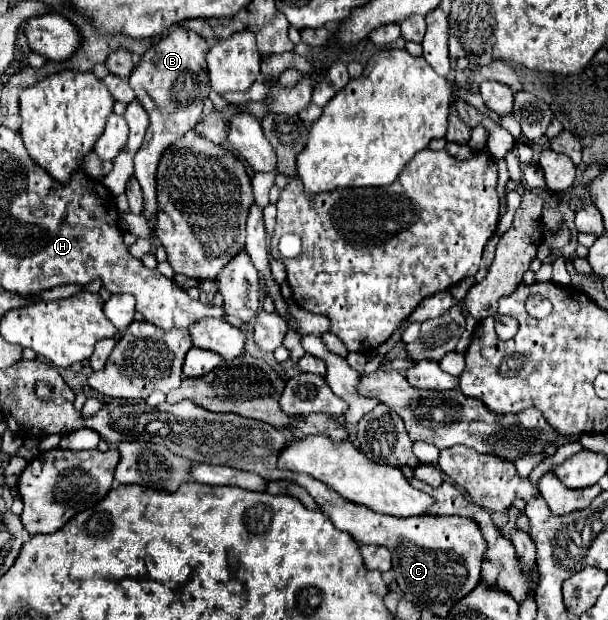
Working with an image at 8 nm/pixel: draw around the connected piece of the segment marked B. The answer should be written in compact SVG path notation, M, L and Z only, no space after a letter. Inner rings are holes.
M173 27L169 35L165 35L157 45L149 47L141 61L135 65L129 85L137 95L137 101L149 115L149 127L135 155L135 177L143 189L143 211L141 215L151 219L157 215L157 195L155 195L155 167L159 163L159 155L167 149L167 145L175 143L181 135L191 131L201 117L203 103L211 91L207 61L205 55L209 51L207 41L187 27Z

